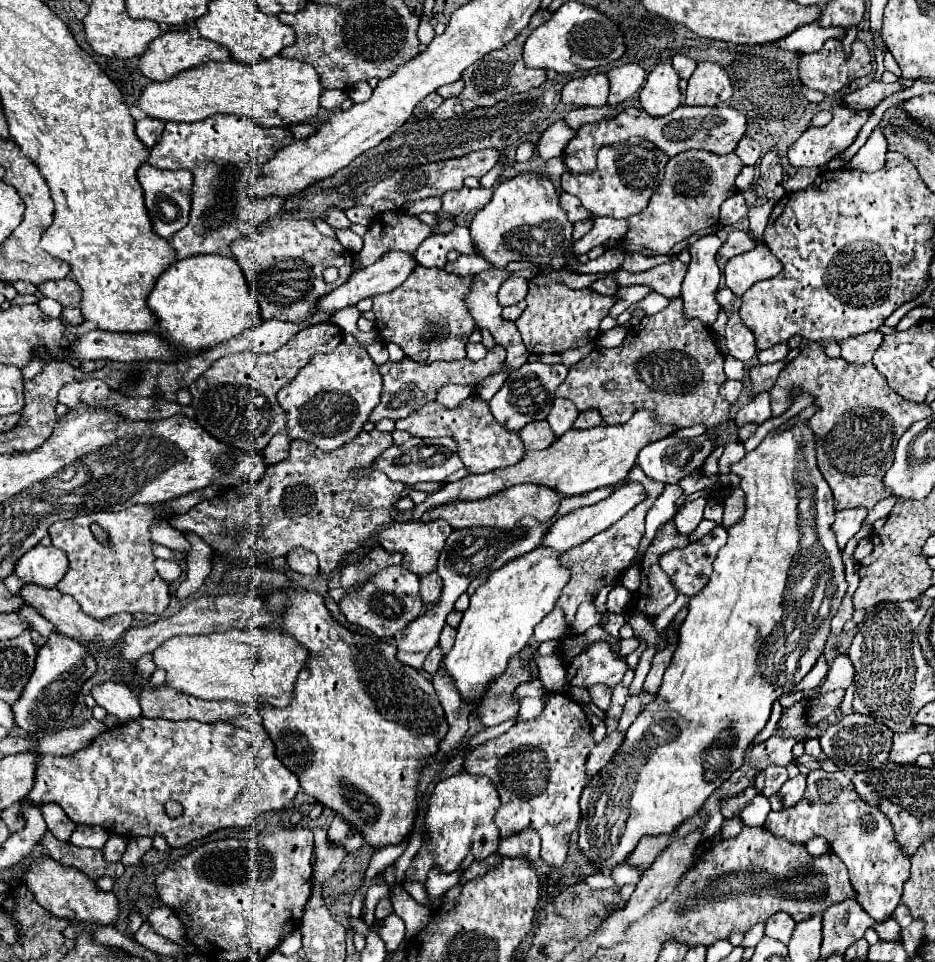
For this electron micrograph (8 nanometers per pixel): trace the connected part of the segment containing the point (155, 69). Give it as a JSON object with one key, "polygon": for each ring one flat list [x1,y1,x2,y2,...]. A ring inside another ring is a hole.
{"polygon":[[172,30,172,32,166,32,162,36,158,36,150,46,148,50,144,52,144,56,140,58,140,72,154,80,154,82,166,82,170,80,172,76,176,76,178,72,182,70,190,70,190,68,196,68,196,66,202,66,206,62,222,62,222,60,232,60,232,54,228,52,228,48,216,44,216,42,210,42,206,38,192,38,186,30]]}

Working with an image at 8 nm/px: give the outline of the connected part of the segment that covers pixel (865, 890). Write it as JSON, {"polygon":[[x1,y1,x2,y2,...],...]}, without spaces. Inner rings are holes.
{"polygon":[[812,770,802,800,790,808,770,812,764,824,774,836,804,844,812,836,826,838,830,850,846,864,856,900,868,916,882,922,890,918,900,904,902,886,910,876,910,856,900,848,890,820,876,808,864,802,850,778,844,772]]}

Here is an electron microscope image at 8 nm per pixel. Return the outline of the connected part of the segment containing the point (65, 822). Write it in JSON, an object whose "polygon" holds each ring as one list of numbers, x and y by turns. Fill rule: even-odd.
{"polygon":[[44,804,42,806,42,816,48,824,48,830,62,842,68,842,76,824,72,824,72,820,68,820,66,812,58,806,58,804]]}

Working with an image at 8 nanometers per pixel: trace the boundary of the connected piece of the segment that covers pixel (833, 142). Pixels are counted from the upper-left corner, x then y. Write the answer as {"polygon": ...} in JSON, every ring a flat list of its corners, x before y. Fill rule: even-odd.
{"polygon":[[842,104,840,106,834,106,832,108,832,122,828,126,822,126,822,128,808,128,794,144,792,148,788,150,788,160,794,168,800,168,800,166,806,166,806,168,816,168,816,166,824,166,826,162,830,162,834,156,842,154,854,140,856,140,856,134,860,132,860,128,864,126,864,122,868,120,870,112,854,112,850,108,844,108]]}

